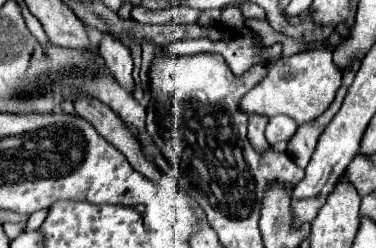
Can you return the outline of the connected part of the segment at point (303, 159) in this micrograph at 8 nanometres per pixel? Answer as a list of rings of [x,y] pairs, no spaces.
[[[347,70],[343,76],[345,76],[345,78],[343,78],[343,84],[341,84],[341,88],[337,90],[337,96],[335,96],[333,104],[323,112],[323,116],[317,118],[315,122],[309,122],[309,124],[299,126],[297,134],[287,142],[287,154],[289,154],[301,168],[305,168],[305,166],[309,164],[311,154],[315,152],[315,144],[317,144],[321,132],[323,132],[325,126],[331,122],[331,118],[337,114],[337,110],[341,108],[343,98],[345,98],[345,92],[347,92],[347,86],[353,82],[355,72],[349,72],[349,70]]]

